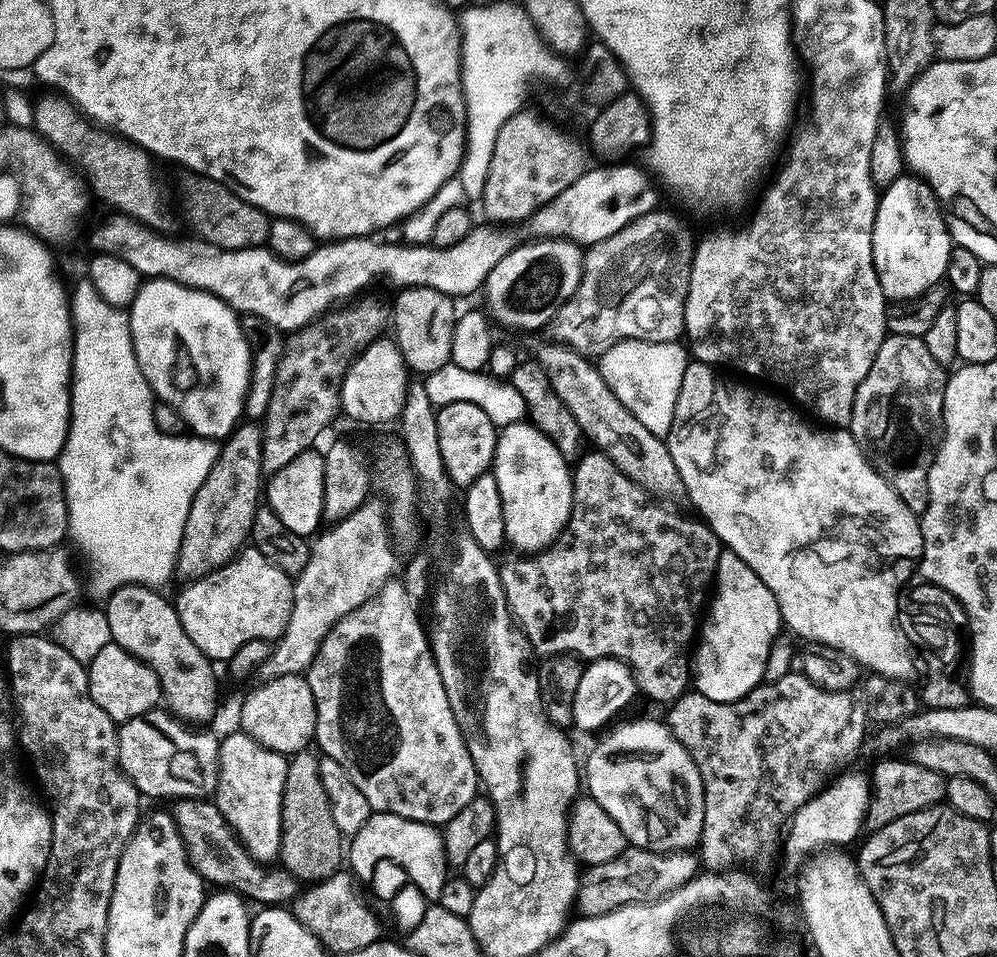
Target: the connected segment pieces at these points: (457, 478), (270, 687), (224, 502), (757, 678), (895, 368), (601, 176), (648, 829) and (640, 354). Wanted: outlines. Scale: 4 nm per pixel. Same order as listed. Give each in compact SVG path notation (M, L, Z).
M454 402L443 405L437 411L436 425L442 462L448 472L448 479L457 489L469 488L479 476L485 475L493 467L498 435L496 425L490 422L490 418L486 418L485 412L474 406L474 402Z
M303 675L279 676L273 680L263 681L259 686L261 688L254 689L240 704L239 731L254 738L254 742L282 753L285 758L290 758L296 752L305 751L313 743L316 734L316 703L307 679Z
M248 423L252 424L237 424L231 436L223 441L210 474L206 474L206 482L202 482L194 494L174 569L177 577L185 576L185 581L191 582L228 564L249 543L248 535L256 520L256 507L262 504L264 429L259 423Z
M727 550L721 551L718 558L711 600L708 617L705 620L703 617L698 628L698 639L694 644L694 688L695 691L708 693L714 702L734 702L745 692L753 692L755 688L759 688L764 680L771 646L782 632L780 607L762 578L758 578L758 574L754 574L754 570L750 570L750 566L746 566L746 562L738 558L738 554Z
M889 334L884 337L882 346L878 346L870 374L862 378L862 386L858 386L858 394L854 398L850 425L852 437L861 443L870 440L870 436L884 436L884 468L879 472L880 477L896 491L904 505L917 514L923 514L928 505L928 471L936 457L936 449L940 447L944 427L944 391L947 385L945 367L937 363L930 350L926 350L921 337Z
M636 164L589 167L580 175L578 182L570 182L562 194L546 202L546 206L530 218L530 225L537 232L535 235L540 238L565 238L581 246L591 246L602 242L602 238L610 238L610 234L618 234L622 226L657 207L657 181L645 172Z
M628 720L625 722L625 724L617 723L615 727L616 729L613 730L613 732L605 731L603 735L599 737L601 738L600 741L597 742L596 745L592 748L592 753L588 756L588 768L586 764L586 792L591 799L596 800L598 802L598 806L602 806L602 810L606 810L606 814L610 814L610 818L614 818L614 822L618 822L618 826L622 830L622 834L626 834L626 838L628 839L629 845L633 848L649 848L652 852L679 852L681 850L692 850L699 845L700 842L700 835L702 834L702 826L704 825L704 787L702 786L702 778L698 774L698 766L696 763L692 760L692 756L689 752L685 750L681 744L676 741L672 737L672 732L670 729L668 729L667 723L661 722L660 724L656 720Z
M623 340L599 357L598 364L612 385L612 392L650 430L650 434L667 437L674 422L674 406L678 402L678 390L682 386L682 374L690 362L690 352L683 343L646 342L645 340Z

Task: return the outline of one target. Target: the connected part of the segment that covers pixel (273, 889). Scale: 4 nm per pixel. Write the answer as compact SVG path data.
M180 798L175 801L174 819L184 837L184 848L188 851L188 862L196 873L209 885L220 890L235 890L249 901L260 906L284 906L298 896L298 881L283 866L269 866L252 856L236 832L208 798Z

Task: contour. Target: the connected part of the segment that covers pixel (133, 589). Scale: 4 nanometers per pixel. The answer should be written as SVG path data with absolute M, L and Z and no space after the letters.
M124 584L107 597L104 617L109 623L112 641L146 661L159 676L165 703L186 722L210 719L216 710L216 678L213 663L194 645L178 618L175 605L143 584Z

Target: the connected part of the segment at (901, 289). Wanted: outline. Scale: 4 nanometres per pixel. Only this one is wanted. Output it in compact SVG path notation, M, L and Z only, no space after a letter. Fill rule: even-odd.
M905 174L879 193L872 253L878 282L889 301L914 300L930 290L930 286L941 283L953 247L940 202L929 184L915 175Z

